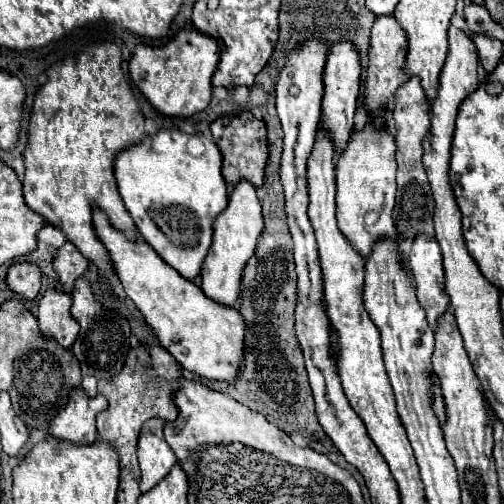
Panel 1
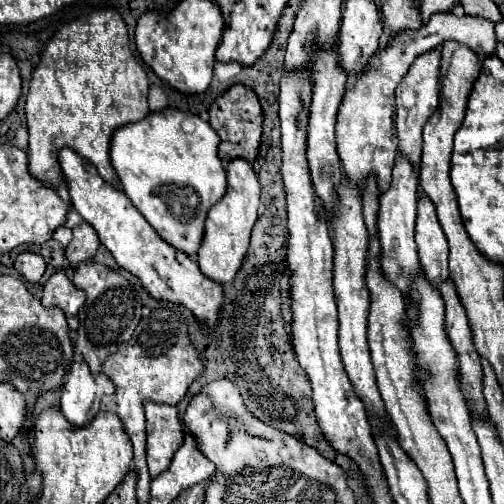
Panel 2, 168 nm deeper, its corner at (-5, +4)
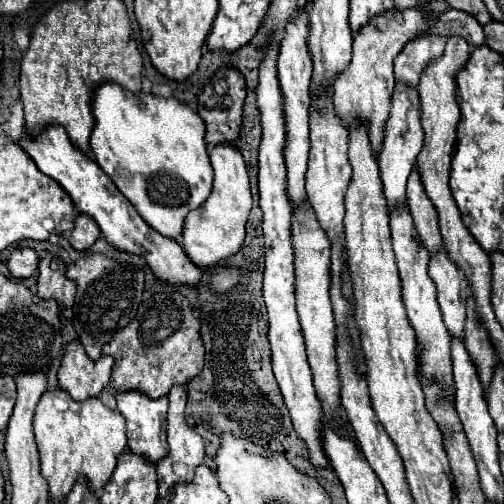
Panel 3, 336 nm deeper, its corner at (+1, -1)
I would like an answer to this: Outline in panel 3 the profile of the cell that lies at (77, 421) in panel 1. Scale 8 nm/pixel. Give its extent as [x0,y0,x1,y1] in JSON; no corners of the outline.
[58,342,114,402]

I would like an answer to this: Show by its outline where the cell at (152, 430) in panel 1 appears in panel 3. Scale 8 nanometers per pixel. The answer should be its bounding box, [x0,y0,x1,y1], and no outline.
[118,390,168,464]

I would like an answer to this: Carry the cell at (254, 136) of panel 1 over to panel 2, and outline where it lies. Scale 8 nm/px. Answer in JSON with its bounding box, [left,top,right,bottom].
[210,85,262,161]

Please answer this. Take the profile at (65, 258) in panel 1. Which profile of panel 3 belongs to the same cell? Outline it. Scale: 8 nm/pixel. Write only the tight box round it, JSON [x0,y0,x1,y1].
[70,214,100,252]

